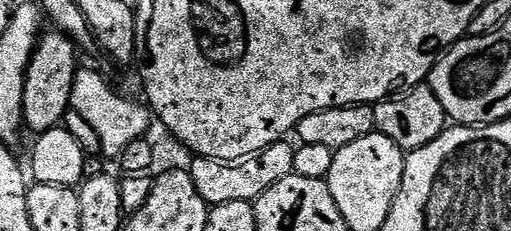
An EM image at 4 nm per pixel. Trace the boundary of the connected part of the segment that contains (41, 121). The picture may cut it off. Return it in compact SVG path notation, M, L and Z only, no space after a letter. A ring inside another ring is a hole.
M47 31L34 45L34 55L26 68L26 89L22 95L22 119L25 127L30 127L34 134L41 134L59 127L62 120L71 111L70 99L74 76L80 70L80 64L74 55L76 49L74 41L63 32ZM47 35L47 36L46 36ZM46 36L46 37L45 37ZM43 38L43 40L42 40ZM41 84L54 84L47 92L42 92Z

